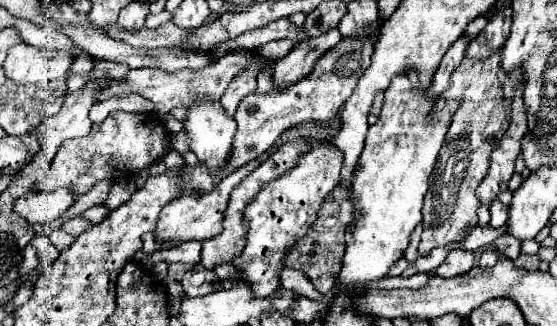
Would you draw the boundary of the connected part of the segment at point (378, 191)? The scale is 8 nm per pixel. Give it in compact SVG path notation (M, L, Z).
M414 69L396 75L386 89L384 107L374 125L370 125L364 151L360 155L360 171L352 179L352 203L354 203L354 221L346 231L346 253L342 261L342 271L336 277L336 283L340 285L362 285L374 279L386 277L392 263L396 263L404 249L408 247L410 233L414 227L422 221L422 201L428 191L428 177L434 169L436 157L440 153L440 147L444 143L444 135L452 123L454 111L460 107L460 99L446 99L446 107L442 111L436 111L434 105L440 97L428 95L428 91L420 85L416 79L418 73Z

